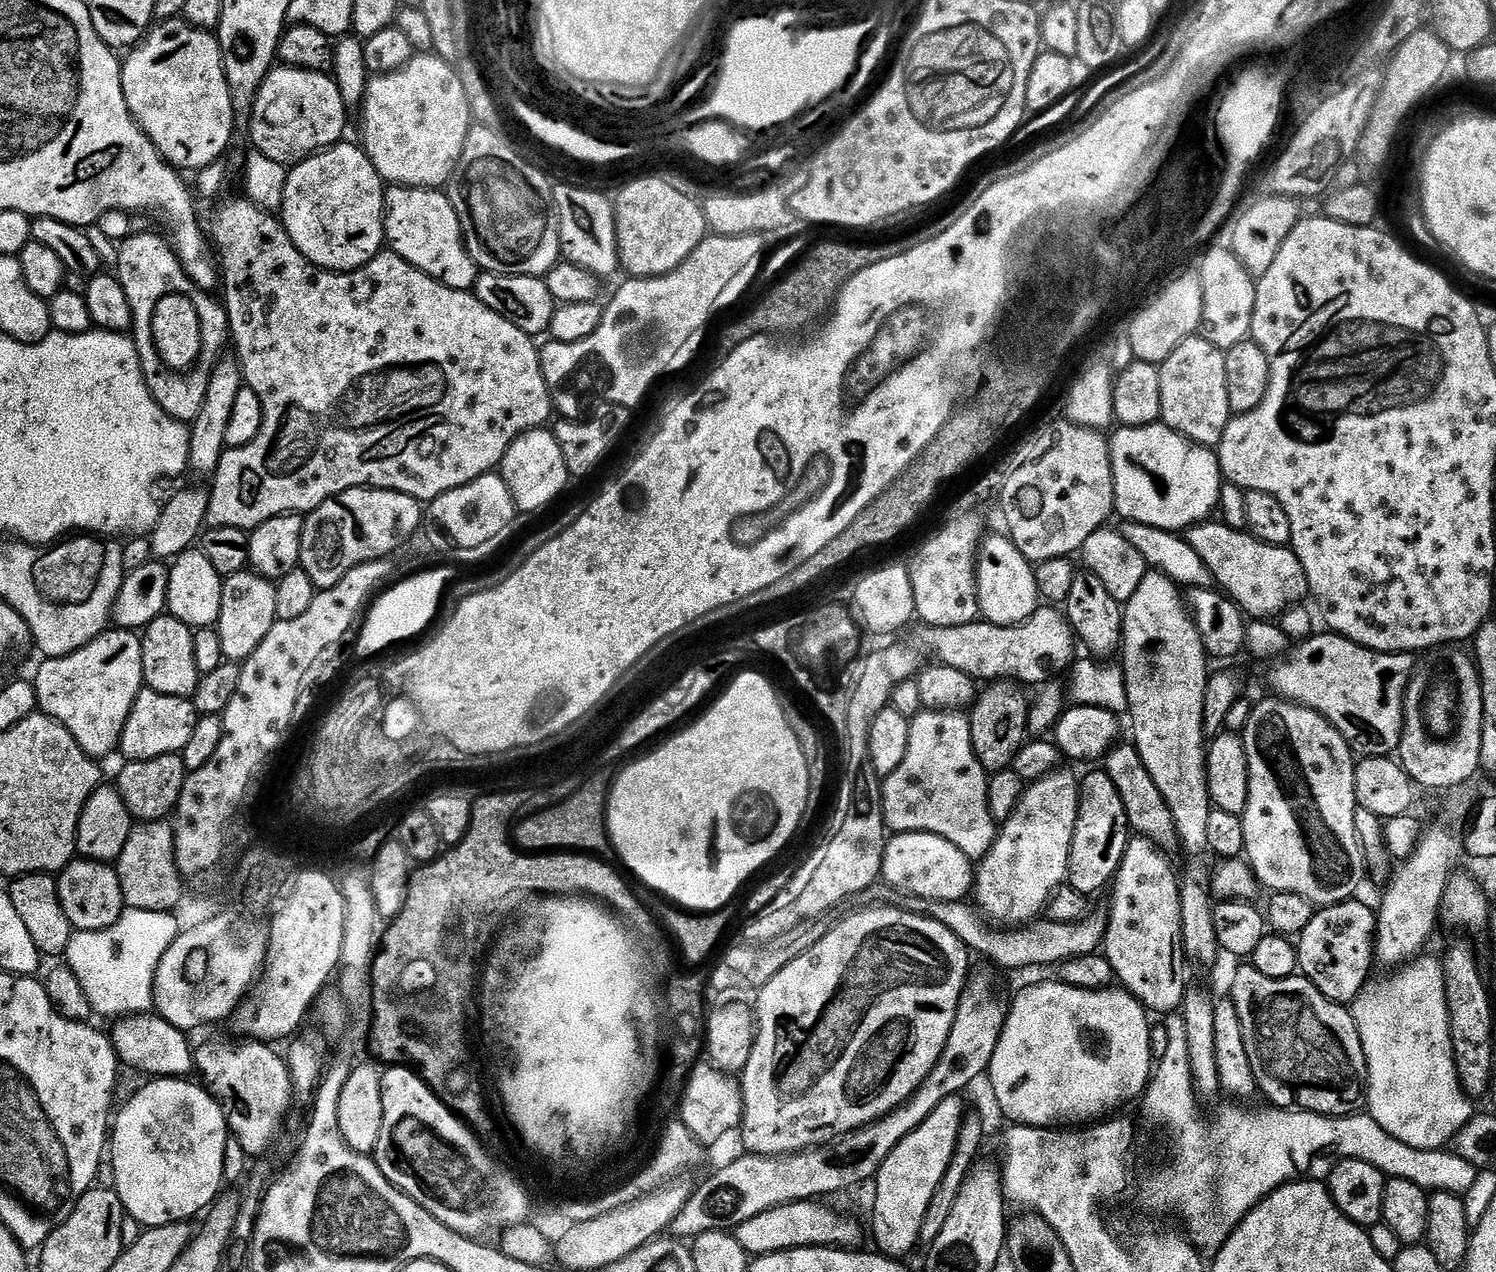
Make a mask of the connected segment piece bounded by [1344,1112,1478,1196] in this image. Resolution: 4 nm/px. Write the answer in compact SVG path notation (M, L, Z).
M1364 1112L1344 1116L1344 1158L1370 1162L1385 1177L1414 1181L1427 1192L1448 1192L1459 1196L1465 1195L1472 1188L1478 1173L1474 1165L1453 1151L1406 1146Z

